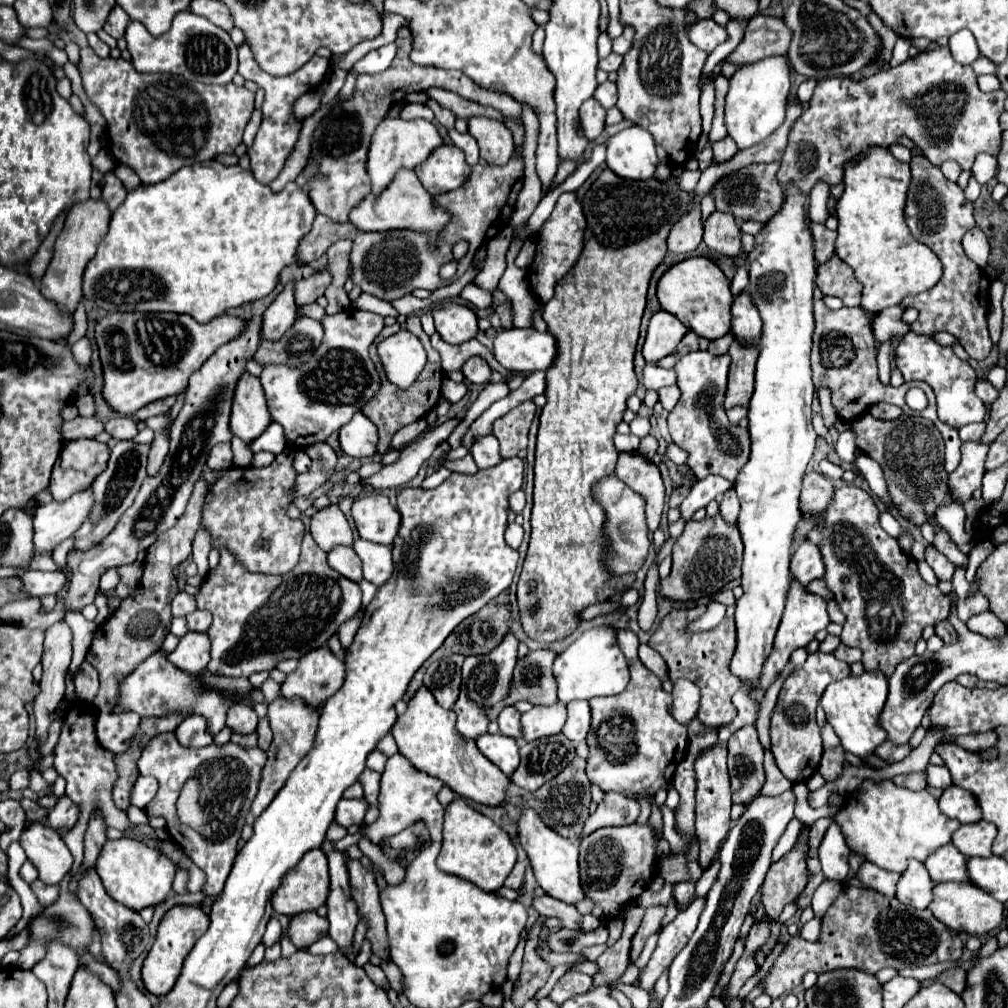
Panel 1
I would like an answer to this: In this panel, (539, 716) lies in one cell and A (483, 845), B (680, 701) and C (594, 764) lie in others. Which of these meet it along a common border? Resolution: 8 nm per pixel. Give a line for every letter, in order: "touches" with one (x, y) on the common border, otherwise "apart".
A: apart
B: apart
C: apart

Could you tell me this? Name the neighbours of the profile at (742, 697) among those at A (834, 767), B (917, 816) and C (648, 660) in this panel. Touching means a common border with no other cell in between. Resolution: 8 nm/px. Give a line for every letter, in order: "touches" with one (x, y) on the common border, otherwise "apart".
A: apart
B: apart
C: apart

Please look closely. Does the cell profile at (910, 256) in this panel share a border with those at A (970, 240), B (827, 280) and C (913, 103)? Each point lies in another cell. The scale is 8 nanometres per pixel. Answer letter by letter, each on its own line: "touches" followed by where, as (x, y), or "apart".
A: apart
B: touches (854, 275)
C: touches (857, 156)

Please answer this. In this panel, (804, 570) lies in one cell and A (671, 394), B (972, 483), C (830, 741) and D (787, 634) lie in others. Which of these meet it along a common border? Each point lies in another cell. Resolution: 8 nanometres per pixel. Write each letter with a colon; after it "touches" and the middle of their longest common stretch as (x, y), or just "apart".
A: apart
B: apart
C: apart
D: touches (799, 581)

